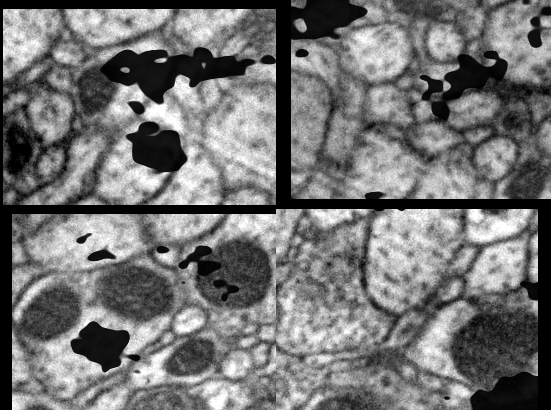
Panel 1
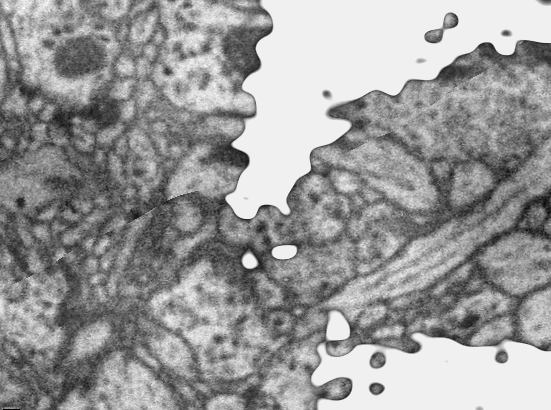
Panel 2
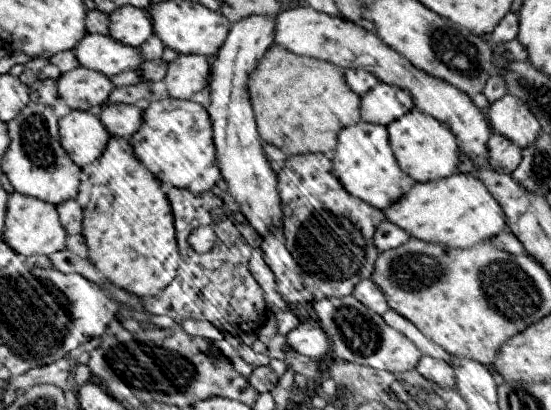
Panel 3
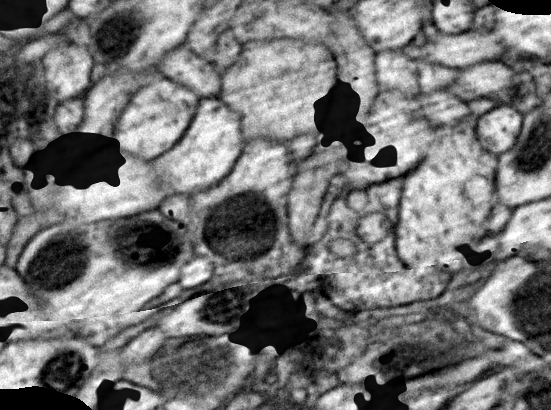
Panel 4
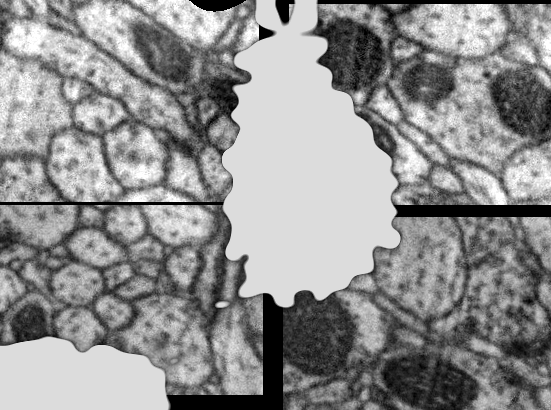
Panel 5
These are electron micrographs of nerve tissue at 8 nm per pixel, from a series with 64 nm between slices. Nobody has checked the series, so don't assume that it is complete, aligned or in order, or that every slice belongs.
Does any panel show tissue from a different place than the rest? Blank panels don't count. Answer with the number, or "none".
2

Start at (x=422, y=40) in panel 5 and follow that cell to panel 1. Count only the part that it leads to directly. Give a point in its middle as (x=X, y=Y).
(x=98, y=234)

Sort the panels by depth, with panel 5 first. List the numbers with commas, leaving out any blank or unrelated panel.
5, 3, 4, 1

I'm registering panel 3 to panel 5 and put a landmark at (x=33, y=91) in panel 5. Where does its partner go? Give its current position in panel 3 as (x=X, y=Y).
(x=315, y=83)

